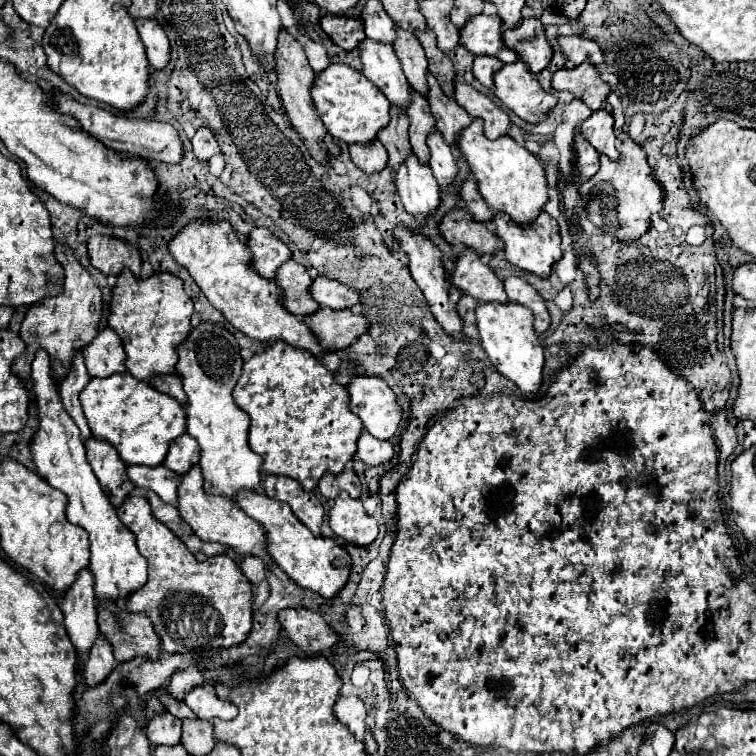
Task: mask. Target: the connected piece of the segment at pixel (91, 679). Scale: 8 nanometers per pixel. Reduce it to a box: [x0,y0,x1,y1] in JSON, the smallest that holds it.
[83,636,115,686]

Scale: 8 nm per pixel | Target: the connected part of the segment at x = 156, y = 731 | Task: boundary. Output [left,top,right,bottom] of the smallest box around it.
[147,712,181,746]

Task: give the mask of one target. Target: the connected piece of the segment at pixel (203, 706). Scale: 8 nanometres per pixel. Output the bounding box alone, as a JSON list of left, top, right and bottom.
[185,686,237,720]

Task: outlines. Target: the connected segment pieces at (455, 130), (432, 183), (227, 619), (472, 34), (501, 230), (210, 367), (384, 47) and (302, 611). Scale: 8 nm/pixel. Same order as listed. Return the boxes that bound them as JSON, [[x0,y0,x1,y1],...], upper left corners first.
[[427,74,471,146],[395,154,439,220],[117,496,253,652],[459,14,517,64],[491,212,563,278],[149,322,261,498],[357,38,409,110],[277,608,339,656]]

